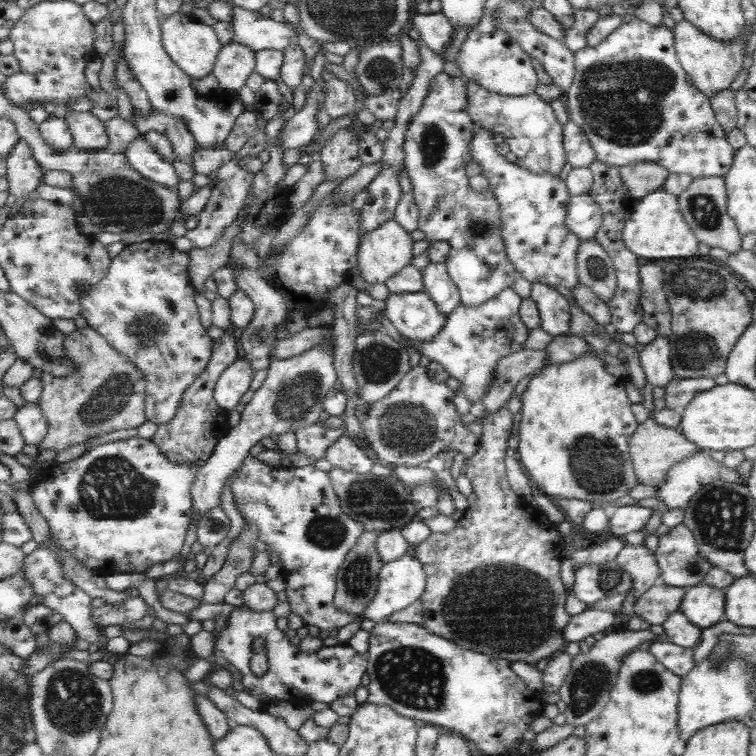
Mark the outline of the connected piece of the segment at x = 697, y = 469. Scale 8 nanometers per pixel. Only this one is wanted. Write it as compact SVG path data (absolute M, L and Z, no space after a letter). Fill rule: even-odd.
M708 450L696 452L690 458L684 458L668 470L666 482L658 486L656 496L668 509L686 508L690 499L699 488L722 479L732 483L742 483L742 474L738 467L728 468L710 456Z

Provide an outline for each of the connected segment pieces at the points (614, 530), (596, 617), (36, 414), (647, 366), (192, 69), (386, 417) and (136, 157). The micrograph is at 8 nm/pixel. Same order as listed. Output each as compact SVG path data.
M636 504L615 507L610 510L611 522L608 529L616 538L624 538L626 534L644 528L652 516L652 509Z
M586 609L583 612L573 615L566 628L562 630L562 635L566 642L574 642L593 636L597 632L604 632L612 628L614 623L619 622L619 613L614 610Z
M28 403L20 406L16 418L18 426L21 427L23 434L34 450L46 440L50 432L50 423L44 414L44 410L38 403Z
M658 334L652 344L644 346L639 359L646 373L647 382L654 387L665 388L675 377L670 362L671 346L668 337Z
M182 12L172 14L163 20L163 39L166 51L172 55L178 63L192 78L204 78L214 73L218 58L225 48L216 32L216 28L200 22L192 14Z
M418 365L403 378L401 385L390 396L374 403L368 418L362 421L370 445L379 457L396 466L425 466L446 448L457 450L468 460L477 453L478 438L462 422L458 410L452 404L452 398L454 398L454 390L447 383L434 382L430 378L427 368Z
M140 134L130 144L126 156L142 176L146 176L162 186L170 186L172 190L179 189L182 178L178 176L174 164L148 142L146 134Z

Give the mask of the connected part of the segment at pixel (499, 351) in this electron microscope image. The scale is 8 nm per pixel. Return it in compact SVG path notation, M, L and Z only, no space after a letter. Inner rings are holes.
M512 288L502 290L497 297L481 306L458 306L449 315L449 324L430 342L407 338L422 355L442 364L451 378L458 380L460 391L470 402L480 402L495 380L498 360L524 349L529 328L519 316L523 299Z

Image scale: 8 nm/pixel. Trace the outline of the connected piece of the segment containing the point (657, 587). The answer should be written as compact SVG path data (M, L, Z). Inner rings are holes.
M665 583L654 584L636 599L634 614L659 628L672 612L679 610L684 594L686 587L678 588Z

